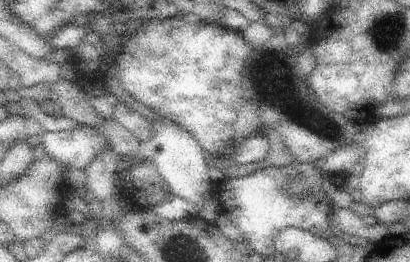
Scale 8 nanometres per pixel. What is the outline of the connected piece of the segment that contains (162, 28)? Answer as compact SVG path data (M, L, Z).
M176 19L165 20L149 20L142 22L135 34L131 35L131 38L115 51L115 63L117 65L117 71L119 74L119 82L122 88L129 93L135 100L142 102L146 107L149 107L153 113L161 114L161 116L169 116L173 118L179 126L183 126L186 130L189 130L199 145L202 147L206 156L220 156L223 152L233 144L233 136L235 133L235 126L238 115L246 104L245 90L243 90L243 76L245 75L245 64L248 62L253 48L245 41L243 34L236 32L235 30L229 30L225 28L221 22L217 24L209 24L203 22L197 22L193 24L180 22Z

